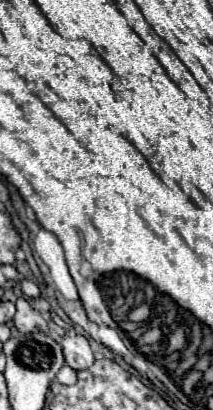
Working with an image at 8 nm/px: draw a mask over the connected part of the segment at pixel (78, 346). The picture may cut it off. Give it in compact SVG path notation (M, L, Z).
M74 334L74 336L64 336L62 338L62 348L64 348L64 358L66 364L74 370L84 370L90 368L94 364L94 354L92 348L88 344L88 340L82 334Z

